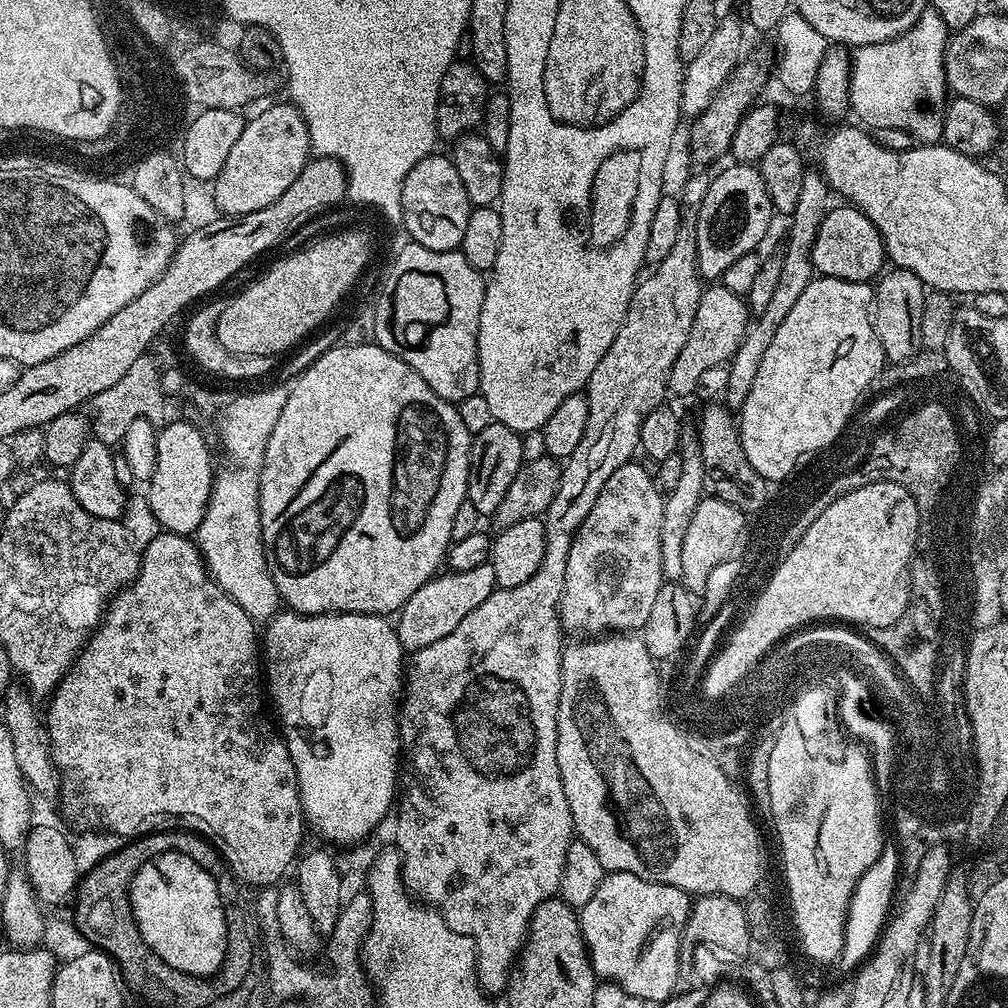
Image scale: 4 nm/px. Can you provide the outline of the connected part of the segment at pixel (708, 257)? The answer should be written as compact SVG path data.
M735 162L729 165L713 180L707 181L705 200L698 212L696 268L708 282L719 281L720 275L732 263L738 262L742 254L757 251L774 217L770 194L766 190L766 182L762 182L759 167Z

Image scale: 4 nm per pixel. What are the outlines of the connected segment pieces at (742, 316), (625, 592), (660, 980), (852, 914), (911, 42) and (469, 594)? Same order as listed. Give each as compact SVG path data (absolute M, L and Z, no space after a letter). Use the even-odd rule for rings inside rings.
M719 282L705 287L701 291L698 310L690 326L690 338L686 338L686 346L682 346L682 354L674 358L674 366L668 375L669 393L673 397L675 395L691 397L696 391L698 378L705 370L710 370L710 366L727 364L732 359L749 327L750 309L745 297L726 290Z
M636 463L624 464L614 470L614 474L610 474L610 482L602 486L598 502L594 502L590 514L586 514L570 546L570 554L566 558L564 593L560 596L558 615L561 629L565 633L573 632L573 637L588 638L609 630L616 634L632 634L643 629L650 618L654 598L658 598L658 590L666 583L662 574L660 537L664 496L653 473L651 476L642 465Z
M610 872L594 898L579 909L580 929L597 977L615 982L626 994L660 1006L677 991L680 939L685 939L690 896L678 886L655 884L629 872Z
M885 841L878 861L867 868L851 896L847 912L847 925L844 928L843 946L836 961L836 966L842 971L853 973L871 955L889 917L892 908L890 904L893 896L896 896L900 871L901 851L895 841Z
M925 10L918 18L916 25L910 30L906 30L900 36L894 37L881 44L867 44L861 48L855 49L854 55L851 57L851 80L849 82L849 98L851 115L857 116L861 125L867 126L869 129L877 128L893 128L894 130L906 130L920 144L935 144L944 135L944 110L950 99L950 89L944 73L944 52L948 48L950 39L950 29L946 26L946 22L942 22L942 18L935 10Z
M491 562L474 566L474 570L441 571L427 580L421 588L414 590L414 594L395 617L394 627L398 642L409 653L415 654L430 646L430 642L446 638L446 634L450 634L450 630L454 630L454 626L458 626L458 622L462 622L462 618L466 618L466 614L470 614L474 606L482 606L482 602L486 602L486 598L490 598L490 594L496 589L494 566Z

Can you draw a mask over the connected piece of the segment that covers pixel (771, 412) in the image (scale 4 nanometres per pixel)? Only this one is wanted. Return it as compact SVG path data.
M833 276L813 278L806 286L806 290L802 290L802 294L798 294L798 302L794 302L790 314L786 314L782 326L778 326L778 331L774 333L774 339L770 342L770 347L766 349L766 354L762 354L762 366L758 366L758 374L754 378L754 387L750 389L750 394L746 394L744 407L738 412L742 450L746 450L746 458L749 460L750 466L754 466L754 470L758 470L758 474L762 474L762 477L784 476L784 472L788 472L788 468L792 468L792 460L796 460L796 456L800 456L800 452L809 452L812 448L820 448L820 444L828 444L828 440L832 440L832 436L836 436L836 428L839 427L839 423L849 423L853 419L858 406L853 404L852 400L859 405L864 396L863 392L875 382L879 372L881 375L885 371L884 351L872 325L870 309L873 303L874 288L871 283L859 284L849 280L839 280Z

